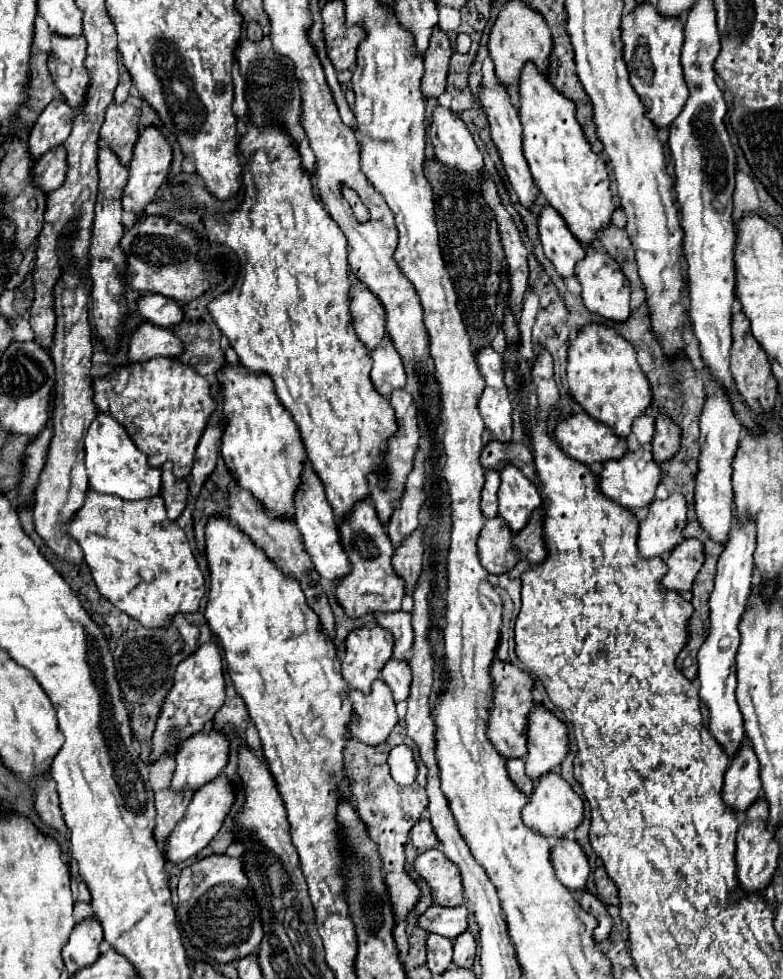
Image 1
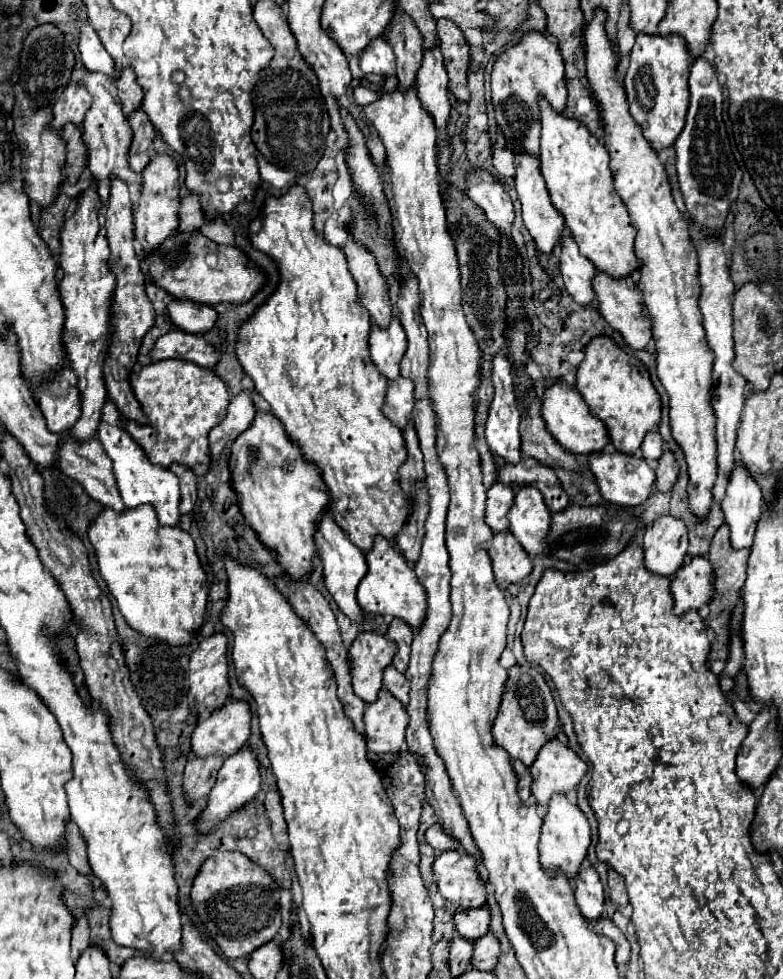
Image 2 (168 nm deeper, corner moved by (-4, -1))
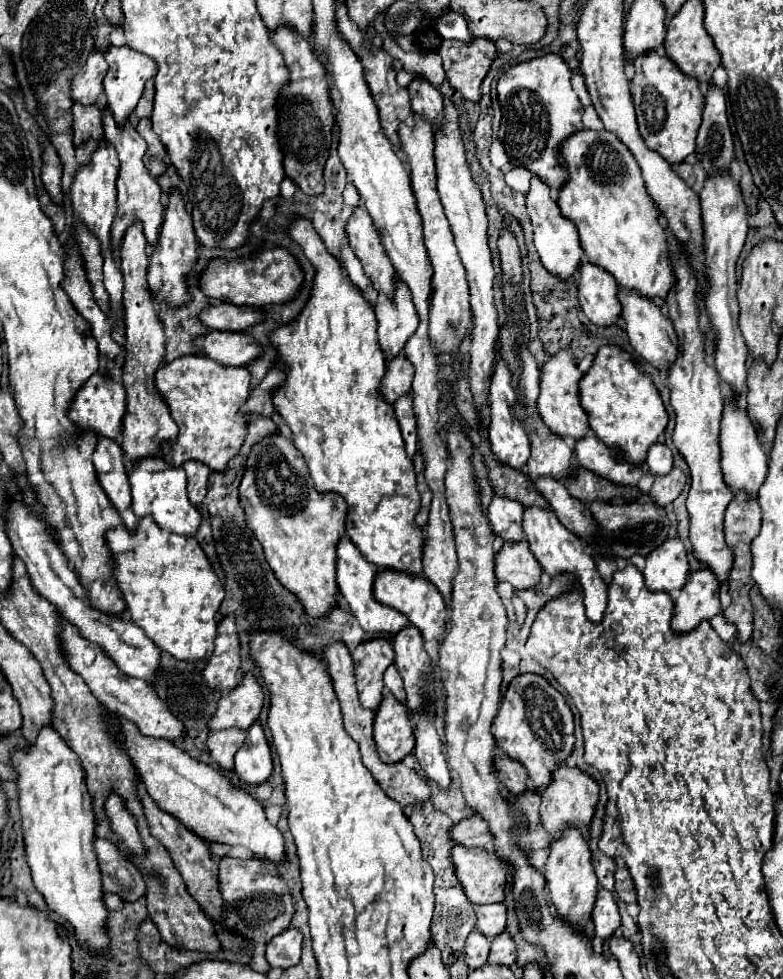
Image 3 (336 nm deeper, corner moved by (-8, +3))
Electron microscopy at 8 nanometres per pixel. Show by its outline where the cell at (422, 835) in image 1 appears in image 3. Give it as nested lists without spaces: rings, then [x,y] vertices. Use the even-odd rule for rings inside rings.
[[[475,814],[455,824],[451,830],[451,838],[461,846],[473,848],[473,846],[489,846],[493,840],[493,834],[489,834],[487,822],[483,818],[477,818]]]

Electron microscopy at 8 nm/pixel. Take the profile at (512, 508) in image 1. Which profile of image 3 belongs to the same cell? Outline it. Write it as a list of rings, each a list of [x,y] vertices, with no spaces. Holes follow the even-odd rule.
[[[537,506],[525,508],[523,528],[525,528],[525,534],[527,534],[529,548],[531,548],[533,556],[537,558],[537,562],[541,564],[543,572],[547,572],[549,576],[557,576],[561,572],[573,574],[577,584],[581,586],[581,592],[583,592],[585,616],[591,622],[601,622],[605,606],[607,606],[607,584],[599,576],[593,558],[589,554],[585,554],[583,542],[575,534],[571,534],[565,526],[561,526],[561,522],[553,514],[553,510],[543,510],[543,508],[537,508]]]

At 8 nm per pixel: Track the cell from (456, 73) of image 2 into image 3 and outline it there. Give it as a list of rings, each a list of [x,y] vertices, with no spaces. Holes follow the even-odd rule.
[[[475,38],[471,44],[459,40],[445,40],[439,48],[447,82],[463,94],[465,100],[481,100],[481,82],[487,76],[499,50],[487,38]]]

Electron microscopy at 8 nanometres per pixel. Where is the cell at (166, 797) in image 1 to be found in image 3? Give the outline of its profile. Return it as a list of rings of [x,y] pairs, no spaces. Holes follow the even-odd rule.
[[[219,730],[219,732],[211,732],[207,746],[211,752],[211,758],[219,762],[221,768],[233,768],[233,758],[235,752],[243,746],[247,738],[247,732],[243,730]]]

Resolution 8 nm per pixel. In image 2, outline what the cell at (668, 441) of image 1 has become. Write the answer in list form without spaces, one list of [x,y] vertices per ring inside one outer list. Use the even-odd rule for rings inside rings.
[[[663,452],[663,456],[657,460],[657,480],[655,480],[655,486],[657,490],[661,492],[669,492],[677,480],[677,474],[679,474],[679,464],[673,456],[673,452]]]

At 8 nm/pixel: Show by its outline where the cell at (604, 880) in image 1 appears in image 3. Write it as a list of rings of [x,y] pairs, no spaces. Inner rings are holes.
[[[617,868],[617,872],[615,872],[615,892],[627,904],[637,902],[635,884],[633,884],[633,878],[631,878],[627,868]]]

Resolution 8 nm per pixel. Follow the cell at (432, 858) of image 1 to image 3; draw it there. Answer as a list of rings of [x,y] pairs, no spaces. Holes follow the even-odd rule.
[[[455,846],[451,852],[457,878],[473,904],[491,904],[505,900],[507,860],[485,848]]]

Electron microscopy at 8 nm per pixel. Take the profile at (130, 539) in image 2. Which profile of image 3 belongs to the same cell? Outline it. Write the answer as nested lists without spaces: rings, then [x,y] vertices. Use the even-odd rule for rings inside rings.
[[[141,518],[137,524],[135,534],[129,534],[125,526],[117,526],[107,532],[107,542],[113,550],[113,558],[117,562],[115,574],[119,588],[123,592],[123,598],[127,602],[127,610],[131,614],[131,620],[143,628],[143,632],[165,652],[169,652],[177,660],[209,660],[213,654],[213,640],[217,636],[217,622],[215,614],[219,610],[219,604],[225,596],[225,590],[215,576],[205,552],[201,550],[199,542],[195,538],[171,534],[165,530],[159,530],[159,526],[153,522],[153,518]]]

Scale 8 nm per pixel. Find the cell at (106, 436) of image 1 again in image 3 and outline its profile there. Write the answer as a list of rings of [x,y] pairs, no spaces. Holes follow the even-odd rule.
[[[145,458],[129,470],[129,484],[133,492],[133,512],[137,518],[151,516],[161,530],[169,530],[181,536],[195,536],[201,524],[199,510],[187,498],[187,478],[183,468],[169,466],[163,458]]]

